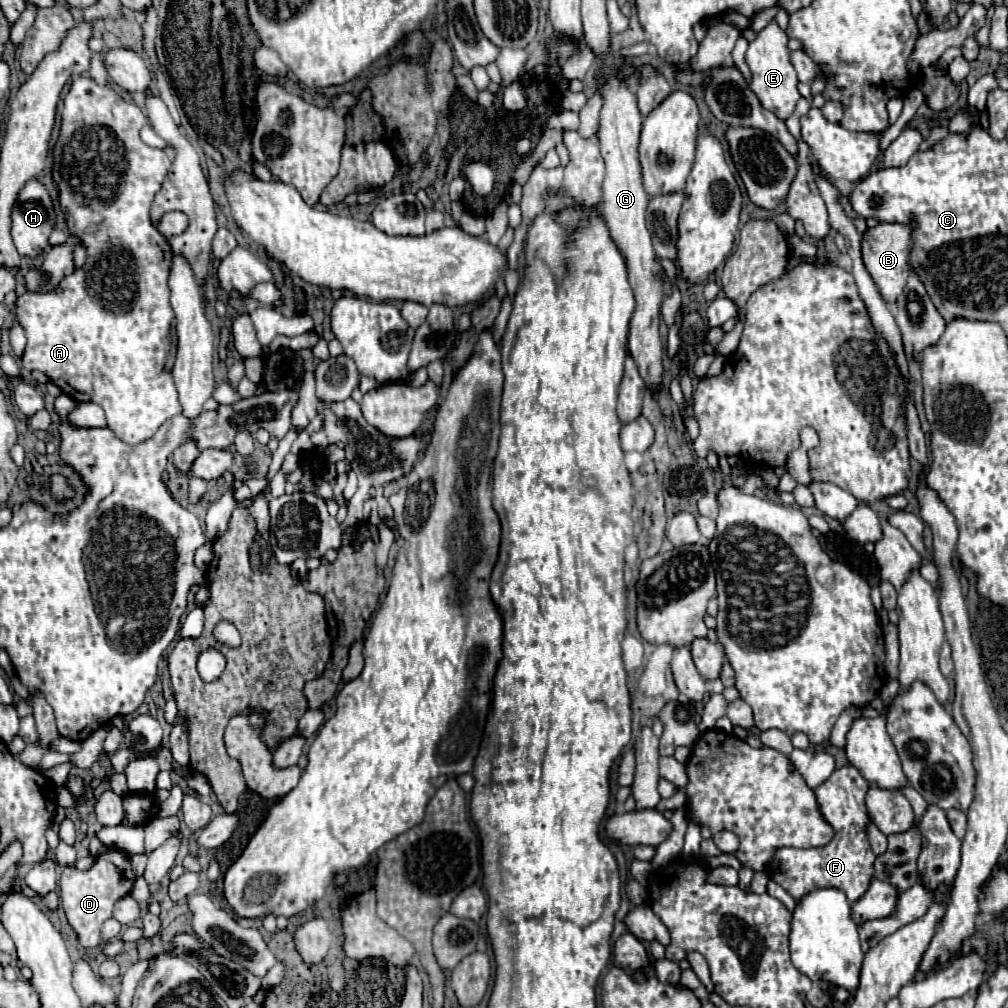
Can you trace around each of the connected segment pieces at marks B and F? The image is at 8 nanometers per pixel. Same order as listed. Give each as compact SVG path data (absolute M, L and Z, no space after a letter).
M880 222L874 228L868 228L862 236L862 260L870 276L874 278L880 294L894 302L898 294L902 294L902 288L906 286L906 278L910 274L910 250L914 246L914 224L890 224L890 222Z
M842 766L834 770L834 774L822 786L814 790L822 816L836 830L836 836L832 838L830 844L822 848L808 848L808 850L782 848L778 850L778 854L774 854L774 862L766 870L766 874L774 882L778 882L792 898L798 900L804 892L810 892L814 888L838 888L854 904L868 890L874 878L874 860L876 860L866 836L866 828L872 822L864 802L868 788L870 784L862 778L862 774L854 766Z

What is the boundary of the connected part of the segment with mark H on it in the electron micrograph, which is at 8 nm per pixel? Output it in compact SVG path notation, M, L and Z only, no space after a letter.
M36 178L26 182L12 208L12 240L20 256L36 258L46 252L54 224L56 212L46 186Z

